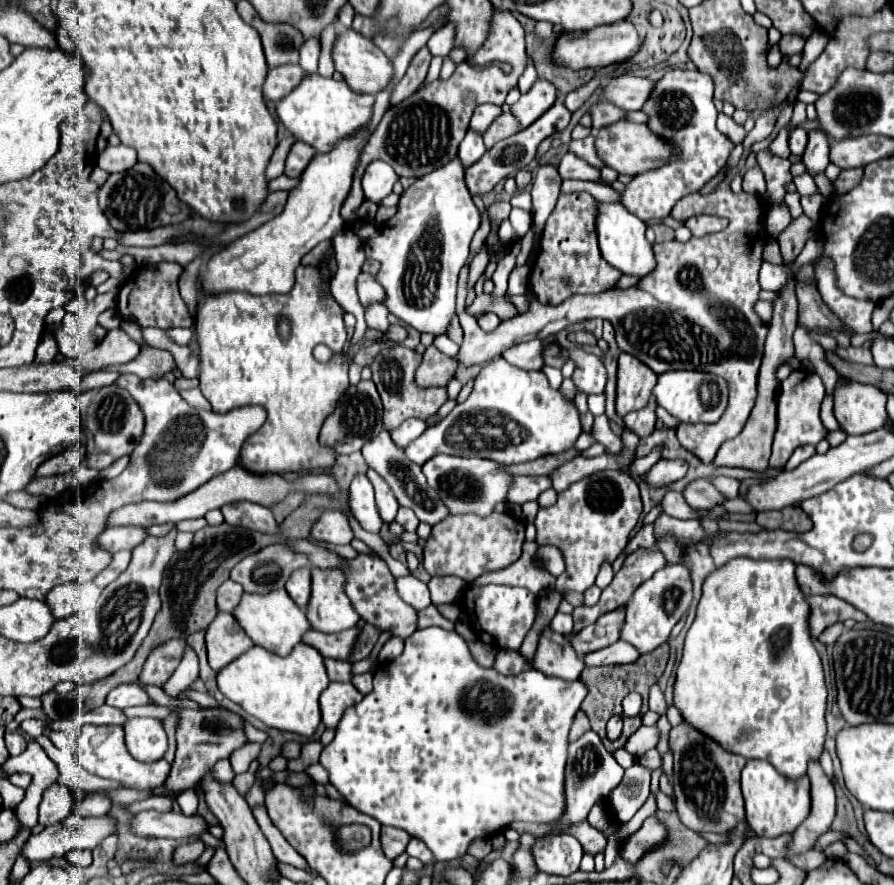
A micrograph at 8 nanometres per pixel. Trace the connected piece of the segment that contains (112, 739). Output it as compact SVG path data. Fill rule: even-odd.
M84 725L80 739L78 739L78 747L76 747L76 761L94 775L106 777L106 779L116 779L132 789L154 789L158 785L164 785L166 777L170 775L170 763L166 763L164 759L156 761L156 763L140 763L134 761L134 757L128 753L126 745L124 745L124 729L122 727L96 727L96 725Z

